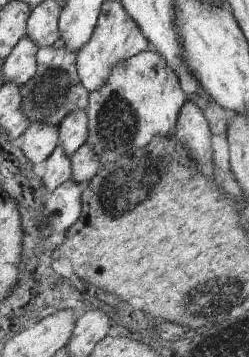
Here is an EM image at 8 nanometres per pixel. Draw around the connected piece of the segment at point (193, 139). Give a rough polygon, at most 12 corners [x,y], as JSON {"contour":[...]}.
{"contour":[[194,101],[180,108],[174,134],[198,171],[214,176],[212,134]]}

